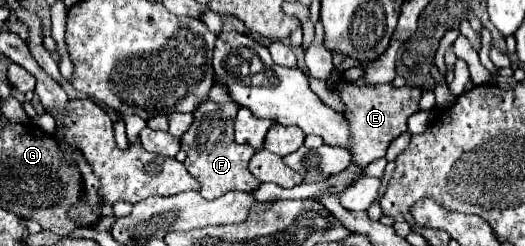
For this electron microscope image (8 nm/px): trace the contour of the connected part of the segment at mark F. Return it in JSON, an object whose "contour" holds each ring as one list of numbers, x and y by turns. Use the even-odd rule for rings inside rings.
{"contour":[[214,85,210,89,208,101,204,101,204,105,194,111,194,123,180,139,182,149,188,155,184,165,188,173,200,183,198,193,204,199,216,199,228,191,252,193,260,187,260,181,248,171,248,161,256,151,244,145,236,145,234,141,234,117,238,109,240,107,232,101,232,97,228,97,220,85]]}

